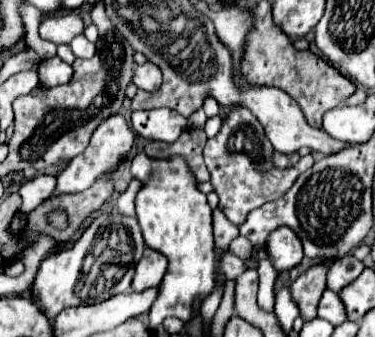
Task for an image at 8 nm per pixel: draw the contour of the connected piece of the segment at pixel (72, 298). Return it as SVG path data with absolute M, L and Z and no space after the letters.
M105 212L75 242L75 248L49 254L35 276L31 298L39 302L43 314L53 320L63 308L103 302L109 296L129 290L137 260L141 260L145 240L137 218L119 212Z

